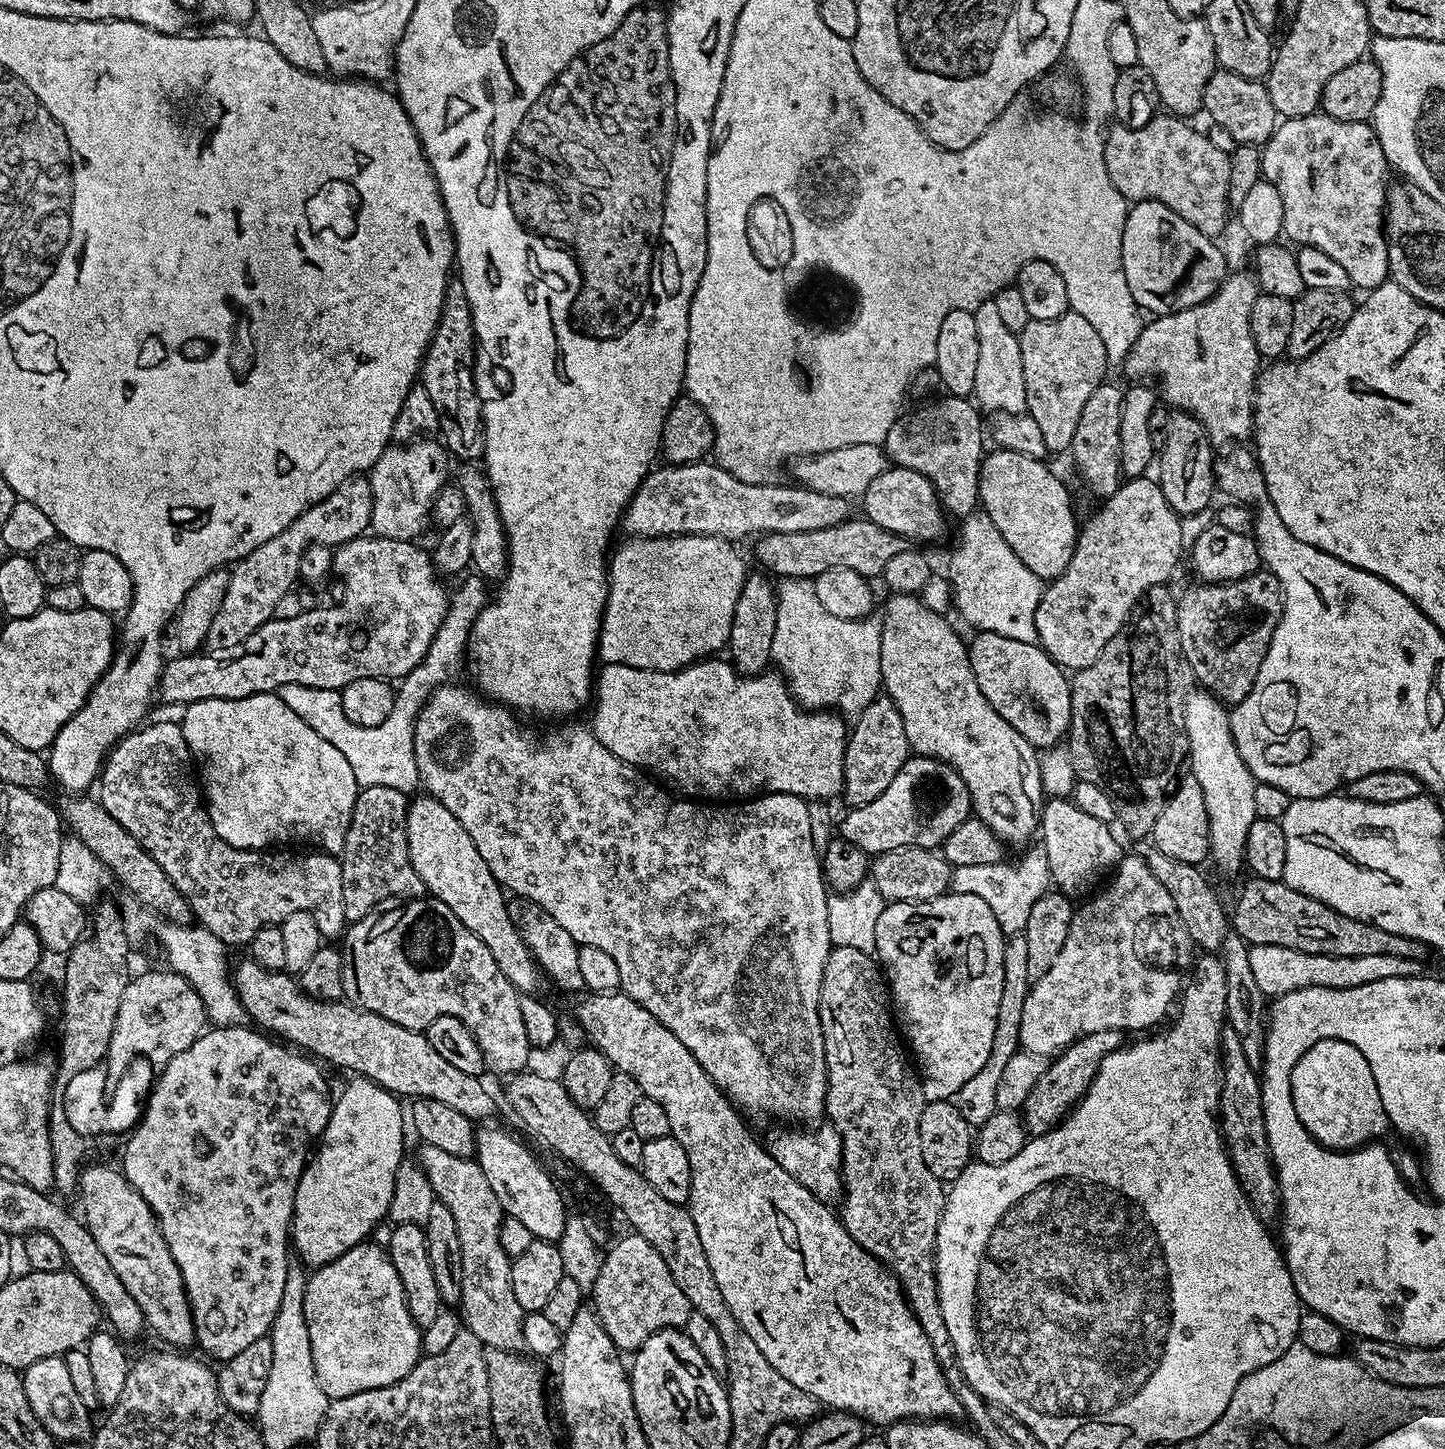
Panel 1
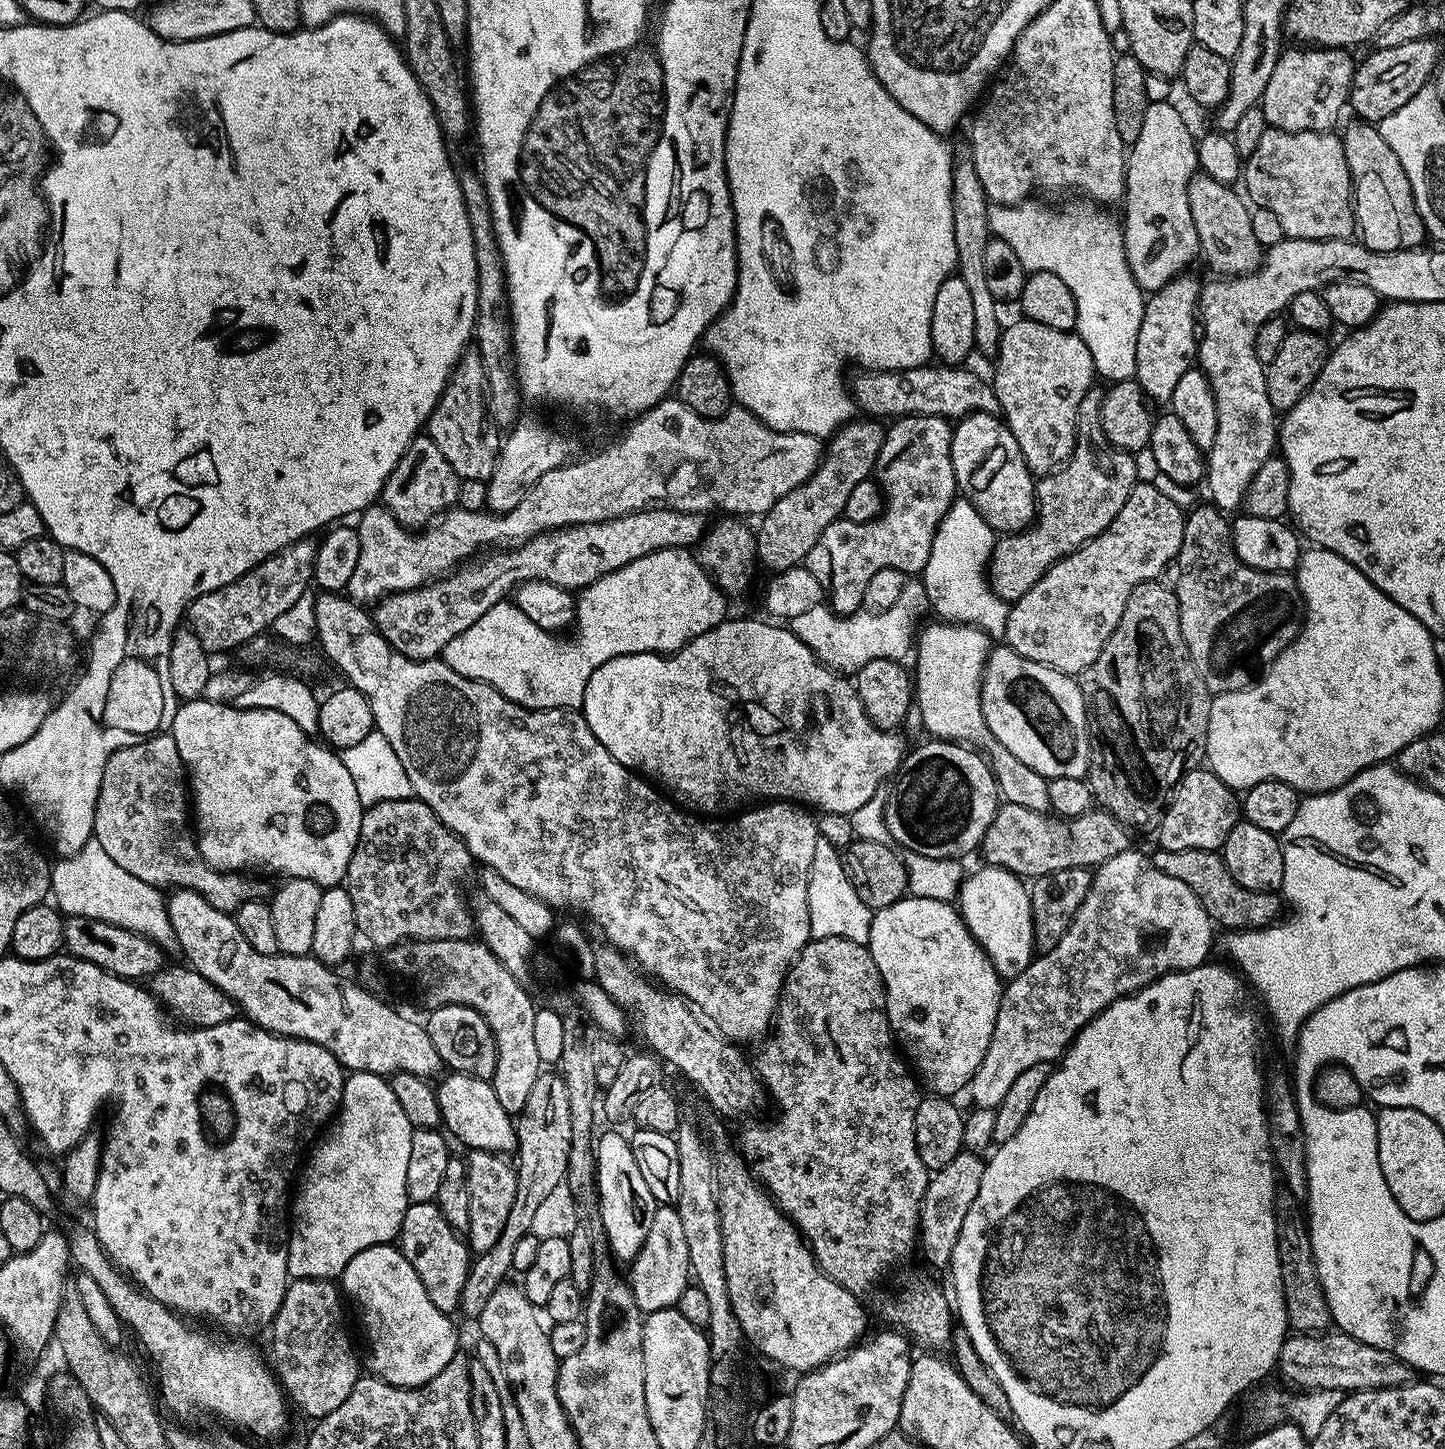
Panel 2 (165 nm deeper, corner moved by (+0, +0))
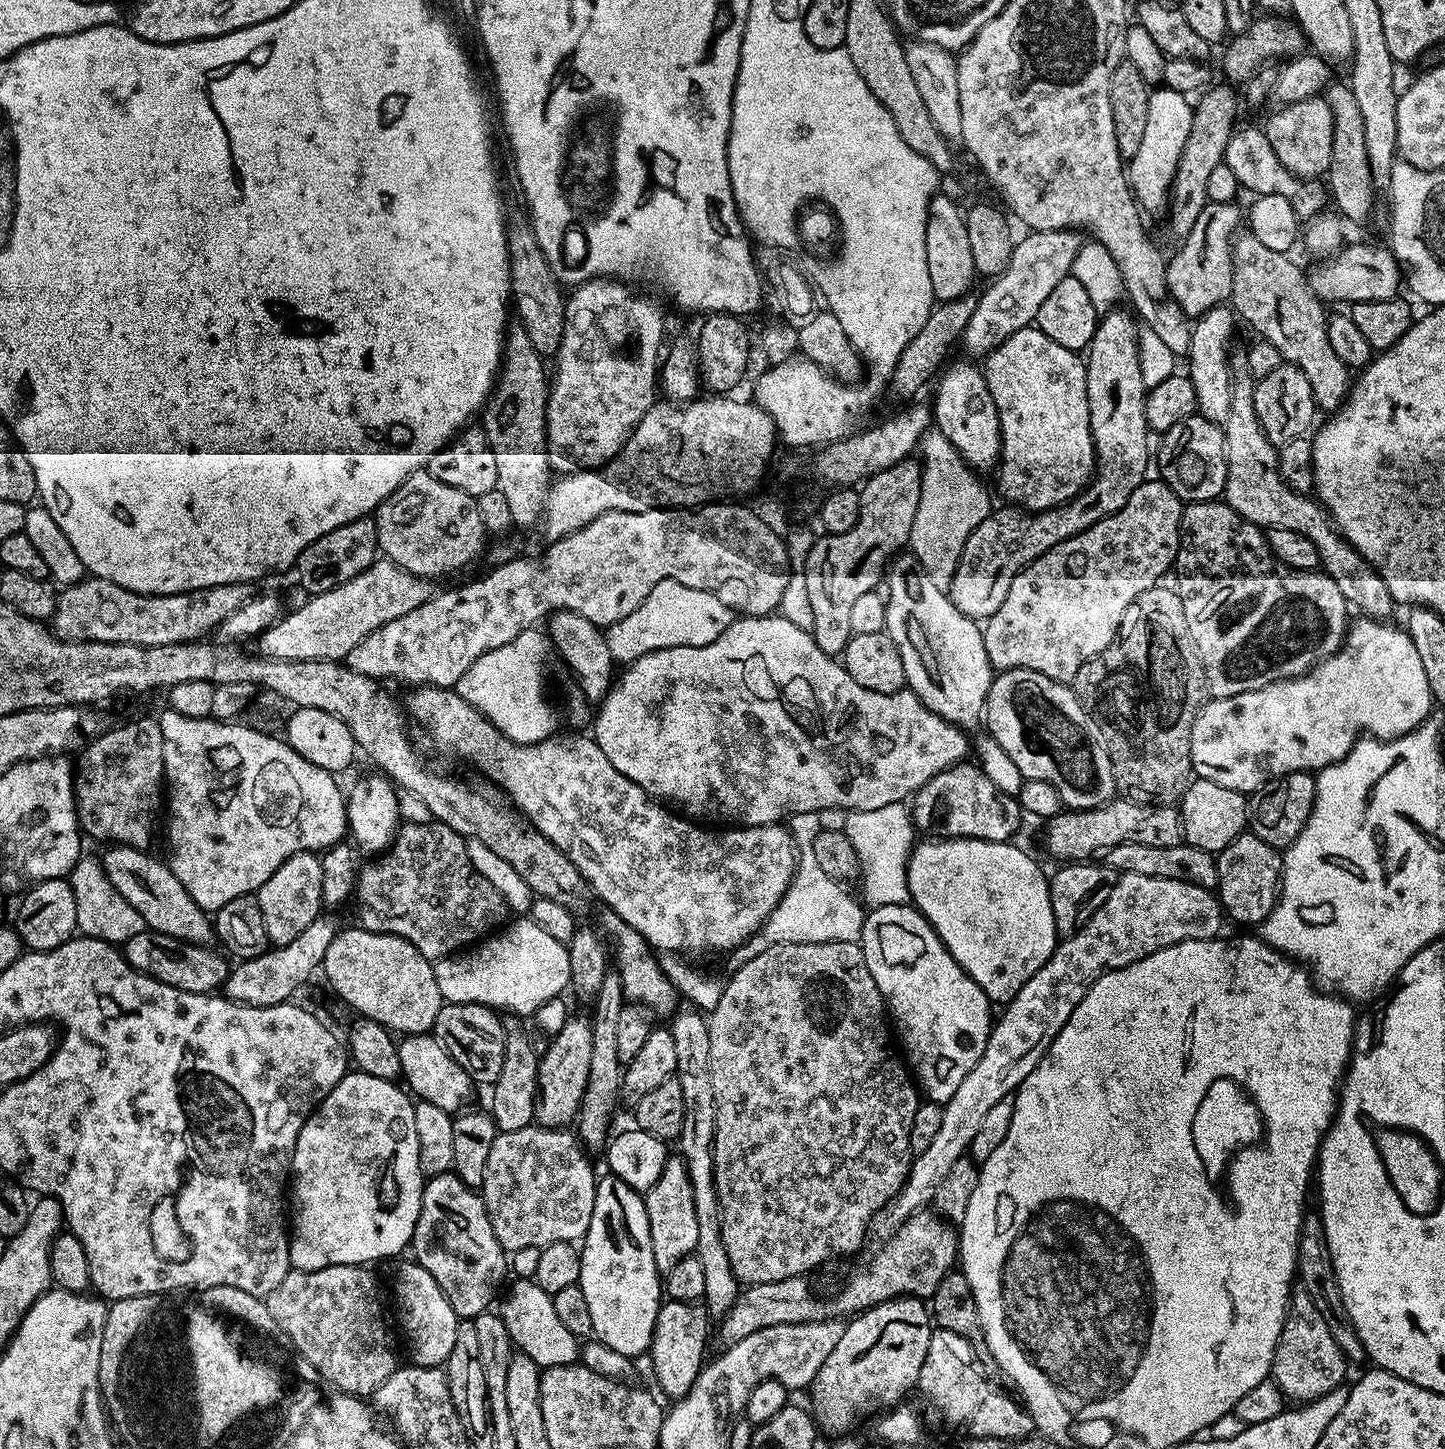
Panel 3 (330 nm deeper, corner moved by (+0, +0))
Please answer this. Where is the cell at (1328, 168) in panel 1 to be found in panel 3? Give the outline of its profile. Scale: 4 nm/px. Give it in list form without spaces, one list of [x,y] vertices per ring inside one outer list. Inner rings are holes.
[[[1237,127],[1233,131],[1230,142],[1226,142],[1224,164],[1230,166],[1237,185],[1241,189],[1249,188],[1256,196],[1278,194],[1279,197],[1286,198],[1301,221],[1311,221],[1325,211],[1325,185],[1315,180],[1303,180],[1290,170],[1286,170],[1286,166],[1282,166],[1282,162],[1278,162],[1278,154],[1274,154],[1274,146],[1270,146],[1270,138],[1266,138],[1263,127]]]

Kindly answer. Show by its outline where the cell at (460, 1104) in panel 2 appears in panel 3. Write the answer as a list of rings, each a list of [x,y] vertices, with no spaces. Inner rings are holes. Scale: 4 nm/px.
[[[405,1035],[398,1043],[398,1058],[403,1083],[413,1097],[453,1114],[471,1105],[468,1104],[474,1091],[471,1078],[462,1070],[462,1066],[458,1066],[458,1062],[454,1062],[452,1055],[444,1049],[435,1035]]]

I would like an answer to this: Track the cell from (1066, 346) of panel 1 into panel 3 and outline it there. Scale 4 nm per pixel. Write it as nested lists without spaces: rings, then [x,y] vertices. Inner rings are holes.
[[[1029,326],[1010,334],[1006,342],[988,353],[982,371],[990,398],[994,398],[994,406],[998,410],[1000,463],[995,476],[1000,483],[1001,494],[1008,499],[1005,501],[1029,512],[1041,512],[1074,499],[1088,485],[1096,467],[1085,361],[1077,353],[1066,350],[1066,346],[1058,346],[1054,338],[1046,338],[1040,328]]]

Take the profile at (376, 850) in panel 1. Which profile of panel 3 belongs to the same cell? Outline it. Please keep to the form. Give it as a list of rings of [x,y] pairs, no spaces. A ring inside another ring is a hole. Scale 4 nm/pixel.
[[[435,822],[401,823],[386,851],[369,860],[372,861],[359,869],[356,878],[354,905],[360,915],[359,927],[404,938],[431,962],[485,939],[495,929],[492,928],[495,924],[503,925],[509,919],[510,909],[502,894],[498,894],[498,890],[494,890],[478,870],[474,870],[465,837],[450,830],[450,826]]]

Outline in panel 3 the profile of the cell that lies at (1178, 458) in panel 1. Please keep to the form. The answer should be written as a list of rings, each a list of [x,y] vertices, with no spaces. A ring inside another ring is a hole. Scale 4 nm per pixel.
[[[1228,306],[1212,308],[1193,323],[1190,350],[1186,357],[1186,375],[1194,386],[1196,395],[1196,411],[1210,422],[1224,425],[1230,418],[1230,402],[1232,401],[1232,381],[1234,373],[1230,363],[1232,331],[1238,325],[1233,309]]]

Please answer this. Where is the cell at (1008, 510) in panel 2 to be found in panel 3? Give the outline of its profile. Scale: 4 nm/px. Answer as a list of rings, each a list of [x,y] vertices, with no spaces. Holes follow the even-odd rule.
[[[967,359],[955,360],[939,373],[938,383],[935,385],[936,404],[934,403],[932,408],[934,424],[950,442],[950,446],[958,450],[958,454],[969,468],[980,474],[988,471],[991,473],[1000,463],[998,410],[994,406],[994,398],[990,398],[983,371],[977,365],[975,368],[974,365],[967,364],[972,363]]]

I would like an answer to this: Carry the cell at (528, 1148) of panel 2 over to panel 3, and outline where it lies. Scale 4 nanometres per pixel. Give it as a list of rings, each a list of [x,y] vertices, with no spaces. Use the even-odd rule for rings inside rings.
[[[572,1014],[566,1026],[547,1041],[548,1049],[539,1053],[538,1090],[534,1094],[534,1120],[539,1127],[567,1129],[577,1119],[589,1078],[593,1041],[591,1019],[587,1015]]]

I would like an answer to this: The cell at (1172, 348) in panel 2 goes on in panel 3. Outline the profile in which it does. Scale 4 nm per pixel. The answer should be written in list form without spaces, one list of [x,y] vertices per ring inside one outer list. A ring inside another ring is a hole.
[[[1209,202],[1198,214],[1197,220],[1194,221],[1194,230],[1190,230],[1188,236],[1183,237],[1180,249],[1168,260],[1168,269],[1166,270],[1166,282],[1174,302],[1184,315],[1189,318],[1199,318],[1205,312],[1212,308],[1219,308],[1227,305],[1232,299],[1232,287],[1234,286],[1234,266],[1232,265],[1232,246],[1230,241],[1233,239],[1236,227],[1240,224],[1239,203],[1222,204],[1219,202]]]

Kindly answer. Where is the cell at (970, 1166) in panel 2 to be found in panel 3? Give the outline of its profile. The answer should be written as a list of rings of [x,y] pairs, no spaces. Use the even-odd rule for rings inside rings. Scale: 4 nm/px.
[[[921,1210],[914,1213],[889,1236],[892,1237],[873,1254],[872,1261],[865,1268],[854,1269],[833,1296],[823,1296],[808,1281],[807,1275],[747,1285],[734,1306],[730,1306],[730,1310],[719,1321],[721,1345],[742,1342],[746,1334],[754,1334],[766,1326],[852,1318],[898,1296],[930,1298],[934,1290],[938,1290],[938,1282],[942,1282],[942,1278],[946,1278],[946,1274],[957,1267],[957,1229],[937,1216],[935,1211]]]

